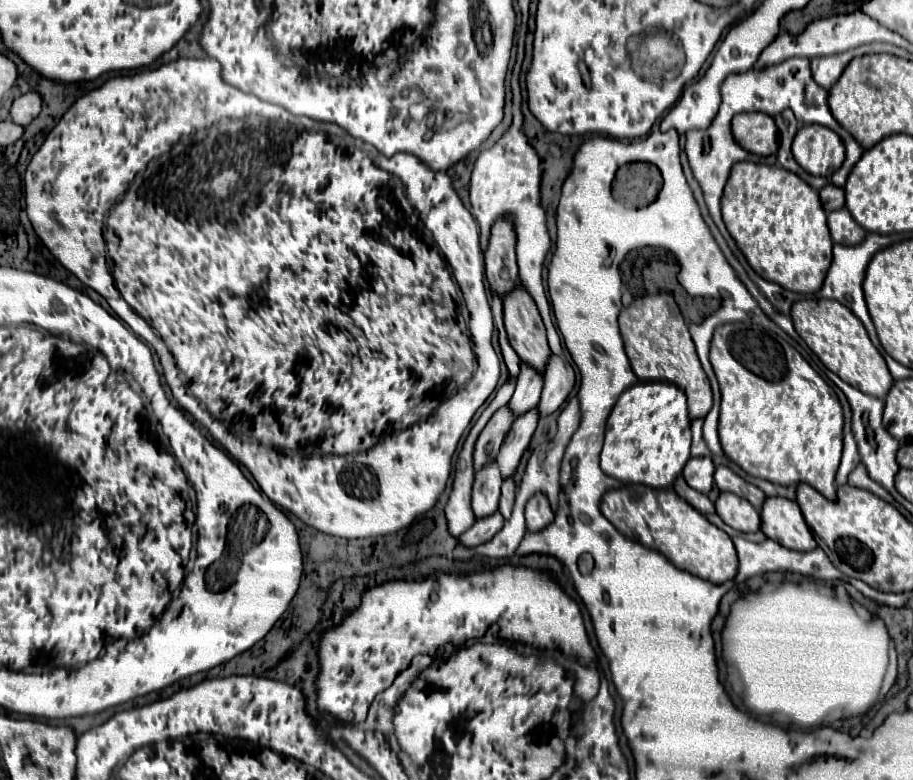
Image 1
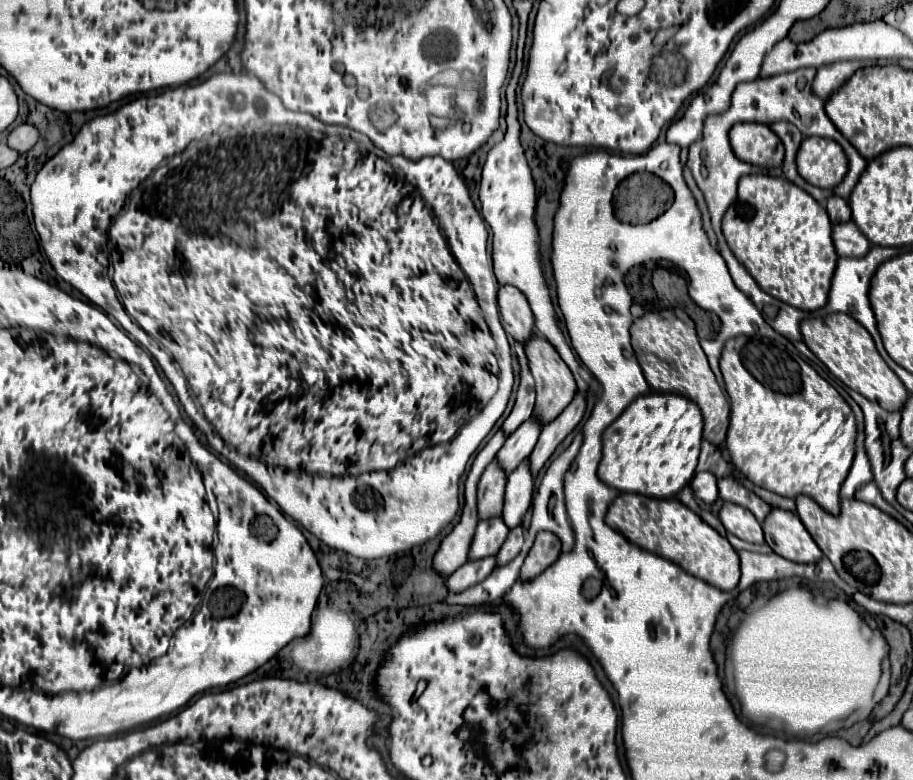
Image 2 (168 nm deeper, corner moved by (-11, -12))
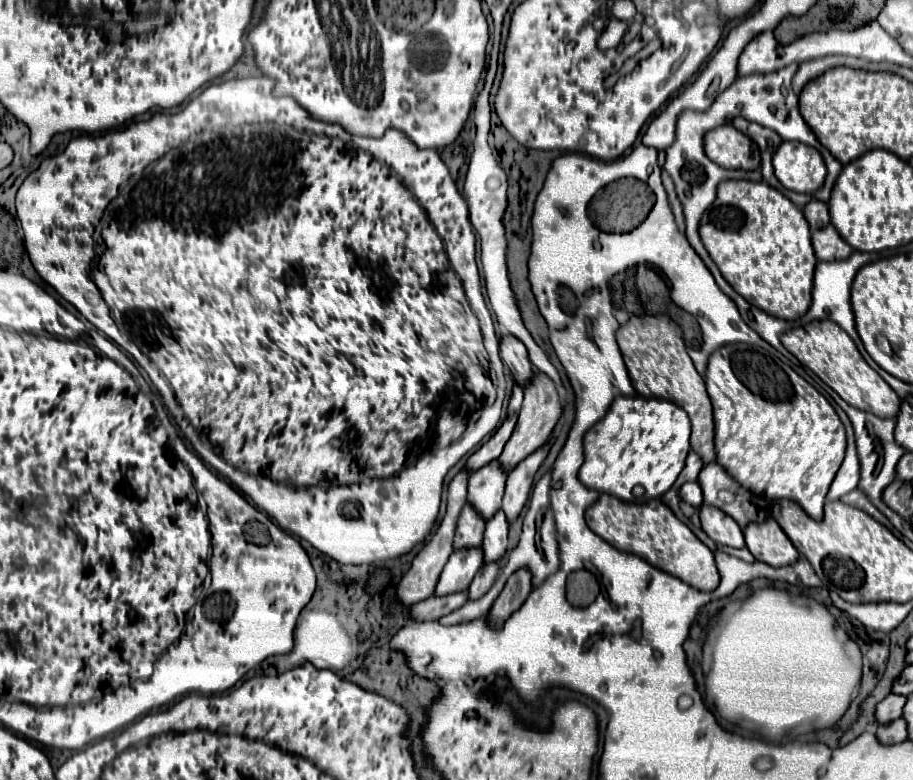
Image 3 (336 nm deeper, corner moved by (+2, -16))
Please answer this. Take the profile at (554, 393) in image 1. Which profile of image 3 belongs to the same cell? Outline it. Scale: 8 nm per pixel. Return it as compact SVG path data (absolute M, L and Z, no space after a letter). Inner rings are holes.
M547 442L543 448L539 448L537 452L533 452L531 456L527 456L519 468L515 468L509 476L507 476L507 484L505 484L505 496L503 496L503 512L511 522L517 520L517 516L521 514L527 498L529 498L529 490L533 484L533 476L539 470L541 462L547 456L551 442Z

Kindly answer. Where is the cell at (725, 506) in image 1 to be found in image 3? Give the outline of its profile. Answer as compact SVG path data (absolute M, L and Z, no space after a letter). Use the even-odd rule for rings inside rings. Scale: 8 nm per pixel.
M703 504L699 510L699 518L701 518L703 532L713 542L731 546L731 548L745 548L745 540L743 540L743 532L741 532L739 524L725 512L721 512L719 508Z

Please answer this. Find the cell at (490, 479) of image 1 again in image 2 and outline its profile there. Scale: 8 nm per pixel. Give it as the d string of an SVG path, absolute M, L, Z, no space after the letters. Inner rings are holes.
M496 516L496 520L480 520L468 558L478 560L484 556L496 554L504 544L506 536L508 536L508 526L504 524L502 516Z

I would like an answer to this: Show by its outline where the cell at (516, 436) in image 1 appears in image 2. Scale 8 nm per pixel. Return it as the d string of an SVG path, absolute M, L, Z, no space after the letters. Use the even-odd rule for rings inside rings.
M526 458L524 464L520 464L520 468L516 468L516 472L508 476L504 510L502 510L502 516L508 528L514 528L520 524L524 512L530 506L532 490L534 490L534 482L532 482L532 472L528 468L528 458Z

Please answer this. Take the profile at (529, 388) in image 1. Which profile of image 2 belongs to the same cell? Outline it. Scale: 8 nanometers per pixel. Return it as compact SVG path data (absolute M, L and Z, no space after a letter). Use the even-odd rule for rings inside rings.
M530 416L526 424L520 424L518 432L512 432L512 436L506 438L504 446L498 452L498 460L506 474L510 474L526 456L530 456L538 436L540 436L542 424L536 424L536 416Z

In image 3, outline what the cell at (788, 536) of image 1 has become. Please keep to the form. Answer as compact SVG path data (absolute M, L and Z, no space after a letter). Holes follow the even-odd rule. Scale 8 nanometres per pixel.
M767 520L767 522L753 522L745 528L745 544L749 548L749 552L755 556L755 560L767 563L774 567L787 566L793 564L797 560L797 550L791 544L791 540L785 536L785 532L779 528L779 524L775 520Z

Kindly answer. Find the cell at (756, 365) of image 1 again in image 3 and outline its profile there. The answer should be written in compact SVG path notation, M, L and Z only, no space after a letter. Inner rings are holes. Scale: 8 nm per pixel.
M749 344L717 348L709 356L705 386L713 402L717 462L749 492L773 499L795 500L811 518L821 520L825 496L845 454L845 430L833 406L793 368Z

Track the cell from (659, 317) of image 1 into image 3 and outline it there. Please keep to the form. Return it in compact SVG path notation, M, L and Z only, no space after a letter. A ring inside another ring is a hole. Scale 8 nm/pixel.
M667 314L631 316L629 320L631 322L617 330L617 344L635 392L645 398L663 398L681 406L691 420L691 450L697 452L703 462L715 462L711 400L705 392L703 378L685 350L681 328Z

